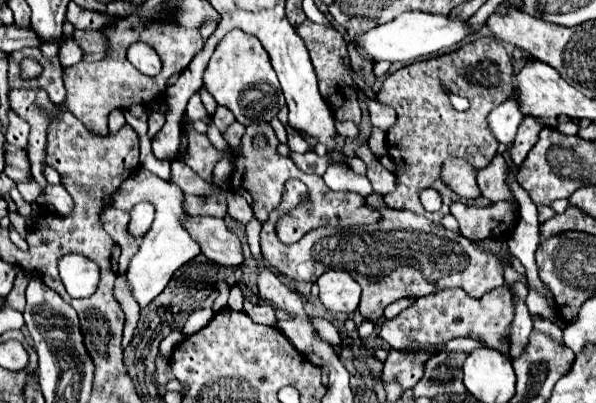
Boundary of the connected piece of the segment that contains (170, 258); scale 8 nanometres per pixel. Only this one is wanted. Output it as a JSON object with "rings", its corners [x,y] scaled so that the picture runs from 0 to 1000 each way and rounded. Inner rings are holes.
{"rings":[[[233,419],[196,469],[196,479],[186,484],[186,511],[213,526],[238,499],[247,499],[260,514],[260,548],[257,548],[253,568],[247,573],[247,583],[240,588],[233,623],[223,633],[223,643],[213,663],[213,677],[210,677],[213,707],[220,712],[223,737],[230,742],[233,762],[250,757],[277,717],[277,707],[284,702],[290,677],[307,653],[314,653],[317,643],[324,643],[327,633],[337,628],[334,608],[317,588],[317,578],[304,558],[304,538],[310,529],[304,514],[307,479],[297,459],[267,444],[263,434],[257,434],[247,419]]]}

